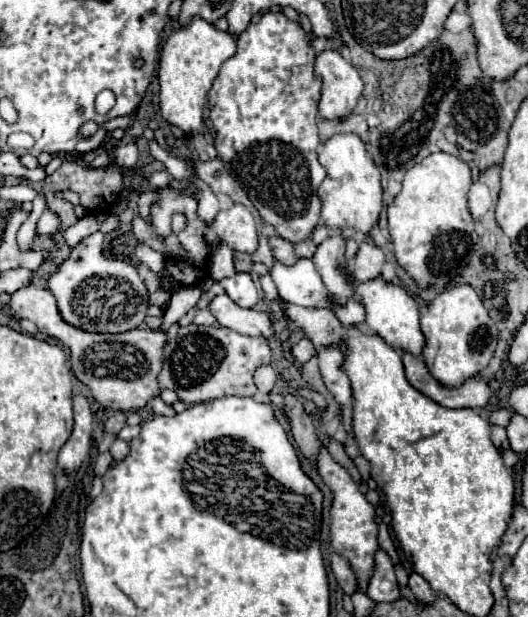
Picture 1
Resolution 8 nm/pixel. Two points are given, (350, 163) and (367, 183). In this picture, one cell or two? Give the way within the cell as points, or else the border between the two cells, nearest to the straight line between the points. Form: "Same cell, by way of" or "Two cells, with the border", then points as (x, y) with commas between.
Same cell, by way of (358, 175)

